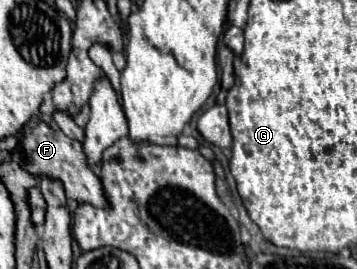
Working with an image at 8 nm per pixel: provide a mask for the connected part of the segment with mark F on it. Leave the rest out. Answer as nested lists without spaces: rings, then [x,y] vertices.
[[[42,121],[32,123],[32,133],[24,137],[22,141],[24,147],[24,169],[28,169],[32,175],[48,175],[54,179],[60,179],[64,183],[66,197],[78,201],[78,203],[90,203],[92,207],[106,209],[108,207],[108,197],[104,195],[104,187],[100,183],[100,175],[94,173],[88,167],[88,159],[84,155],[84,147],[80,141],[74,141],[66,137],[60,129],[52,129]]]

